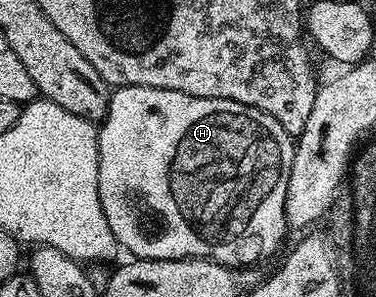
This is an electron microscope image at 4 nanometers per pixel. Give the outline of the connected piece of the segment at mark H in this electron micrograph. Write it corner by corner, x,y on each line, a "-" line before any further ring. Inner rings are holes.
123,85
114,88
109,95
109,110
97,130
97,158
99,159
99,203
115,235
118,246
137,259
187,259
201,257
204,261
217,261
221,265
253,267
264,257
269,257
281,245
287,234
285,223
285,196
287,179
291,171
294,138
289,136
271,115
231,99
211,99
187,95
183,91
167,91
159,87
131,87

